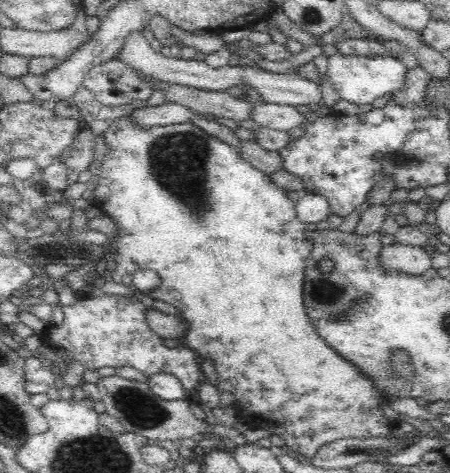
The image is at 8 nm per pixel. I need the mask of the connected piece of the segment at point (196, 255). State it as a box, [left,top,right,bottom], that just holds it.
[95,114,394,457]

